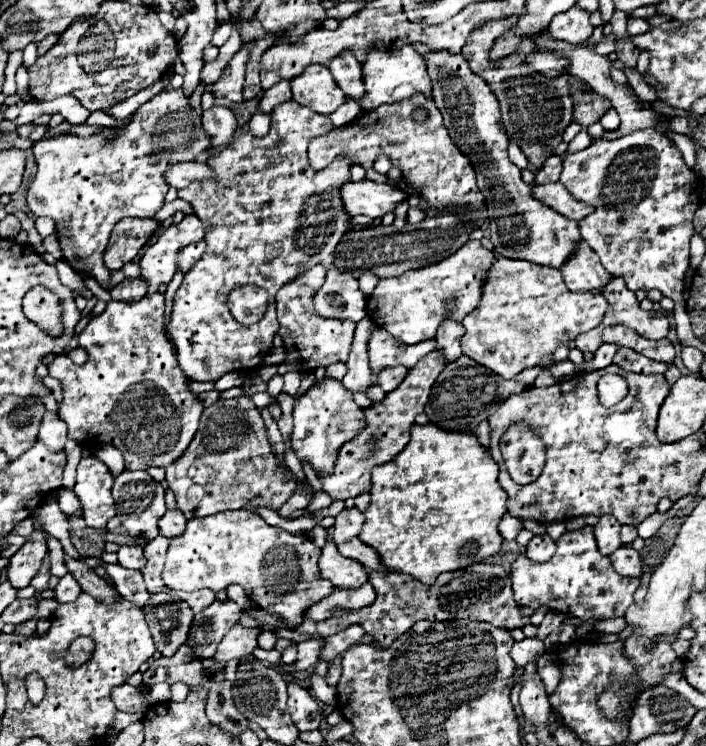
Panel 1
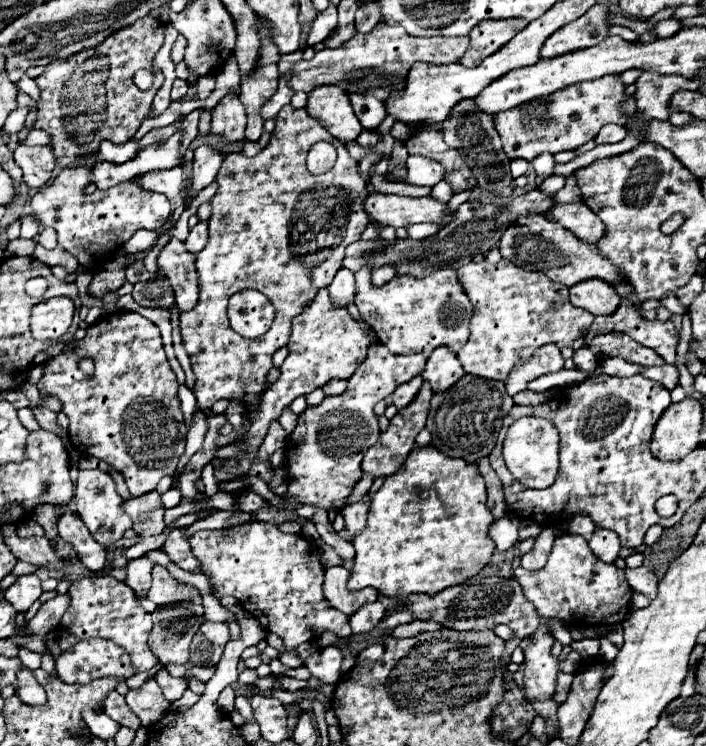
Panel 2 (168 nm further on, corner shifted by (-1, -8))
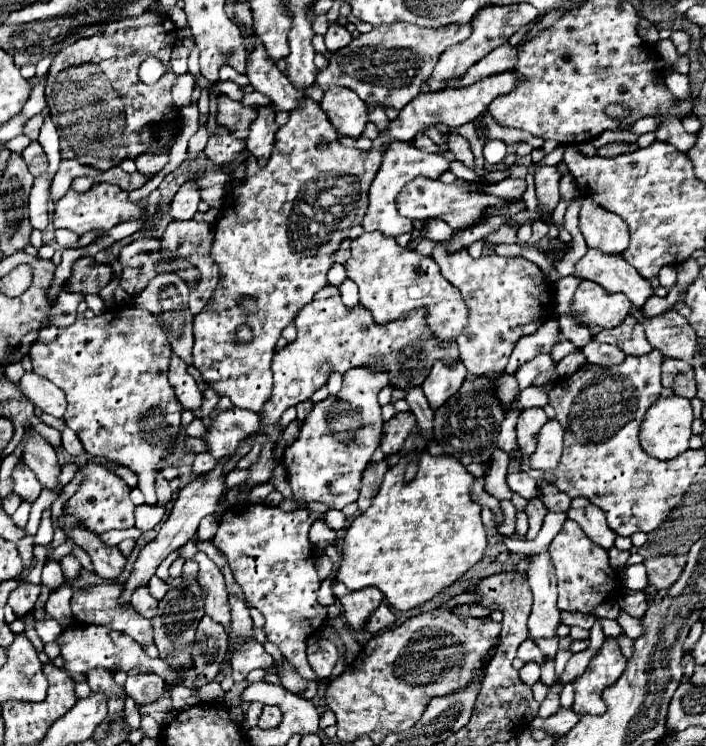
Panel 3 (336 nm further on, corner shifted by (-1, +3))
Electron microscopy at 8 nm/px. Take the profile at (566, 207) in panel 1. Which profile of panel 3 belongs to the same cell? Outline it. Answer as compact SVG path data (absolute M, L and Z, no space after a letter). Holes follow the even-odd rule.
M591 197L583 199L579 213L579 229L587 241L587 247L599 249L607 255L621 255L629 247L629 227L619 215L601 209Z

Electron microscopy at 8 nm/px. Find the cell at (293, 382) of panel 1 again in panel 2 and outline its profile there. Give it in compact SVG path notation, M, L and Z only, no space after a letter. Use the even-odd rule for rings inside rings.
M287 406L285 410L283 410L283 414L279 416L279 424L285 428L285 432L287 434L291 434L293 430L295 430L295 424L297 424L297 416L291 412L291 408Z

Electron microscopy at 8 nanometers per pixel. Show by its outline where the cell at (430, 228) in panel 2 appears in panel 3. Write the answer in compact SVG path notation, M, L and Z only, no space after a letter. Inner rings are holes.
M431 221L431 233L427 233L427 239L451 241L451 237L453 237L451 227L445 221Z

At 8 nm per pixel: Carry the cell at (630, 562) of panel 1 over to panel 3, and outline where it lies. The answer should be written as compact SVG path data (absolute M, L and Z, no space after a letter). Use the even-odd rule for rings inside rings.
M663 555L661 561L647 559L645 567L647 567L649 585L655 585L657 589L669 589L683 573L685 563L687 559L683 555Z

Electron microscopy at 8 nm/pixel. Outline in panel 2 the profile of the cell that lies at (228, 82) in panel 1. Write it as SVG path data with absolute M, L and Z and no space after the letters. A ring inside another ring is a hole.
M227 92L227 96L223 96L219 100L219 104L211 110L213 122L211 122L211 132L223 136L227 142L237 142L243 140L245 134L245 112L243 106L239 104L239 96L237 92Z

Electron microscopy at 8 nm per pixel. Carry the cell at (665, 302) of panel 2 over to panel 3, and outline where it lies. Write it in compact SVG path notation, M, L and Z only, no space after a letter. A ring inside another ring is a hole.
M665 266L659 272L659 283L666 289L671 289L677 279L677 270L674 266Z

